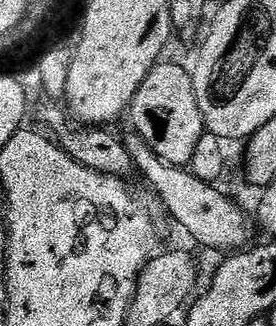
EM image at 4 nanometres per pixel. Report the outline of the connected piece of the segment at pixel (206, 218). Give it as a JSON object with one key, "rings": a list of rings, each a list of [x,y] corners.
{"rings":[[[137,133],[125,136],[124,142],[137,174],[143,175],[171,217],[198,244],[208,249],[228,249],[224,251],[240,251],[249,244],[248,221],[243,211],[230,198],[223,197],[213,182],[198,179],[191,170],[159,159]]]}

